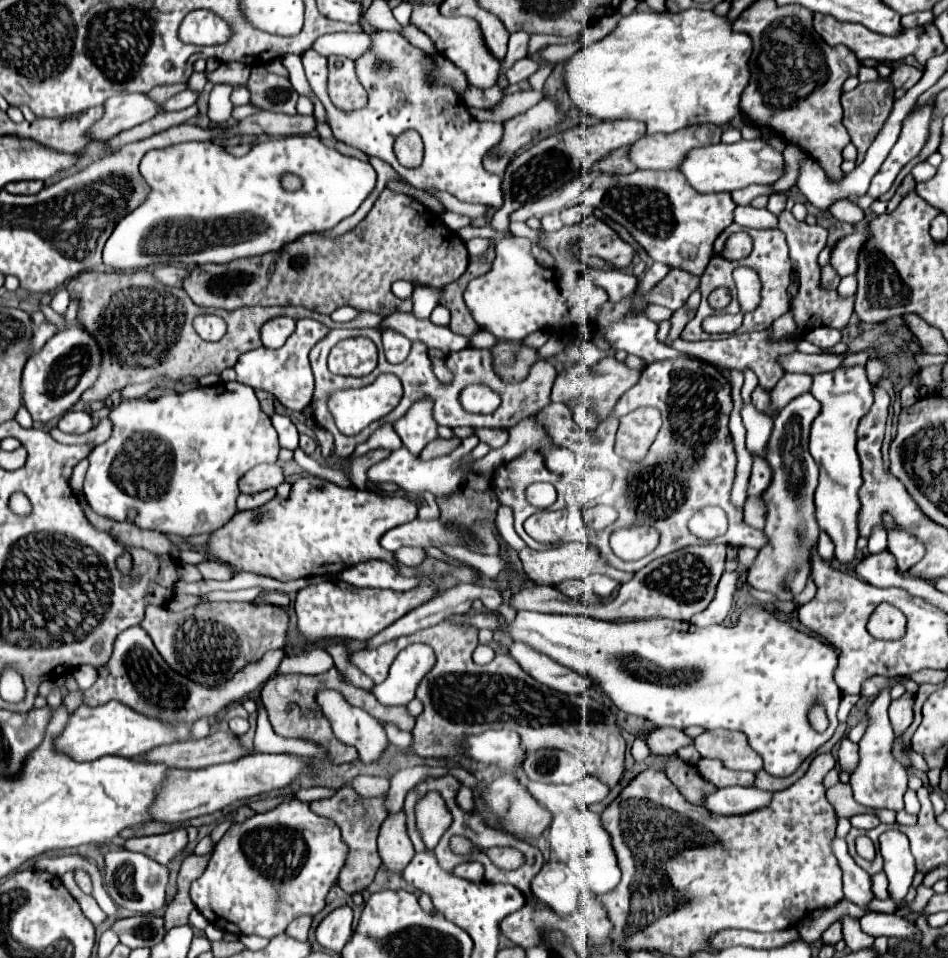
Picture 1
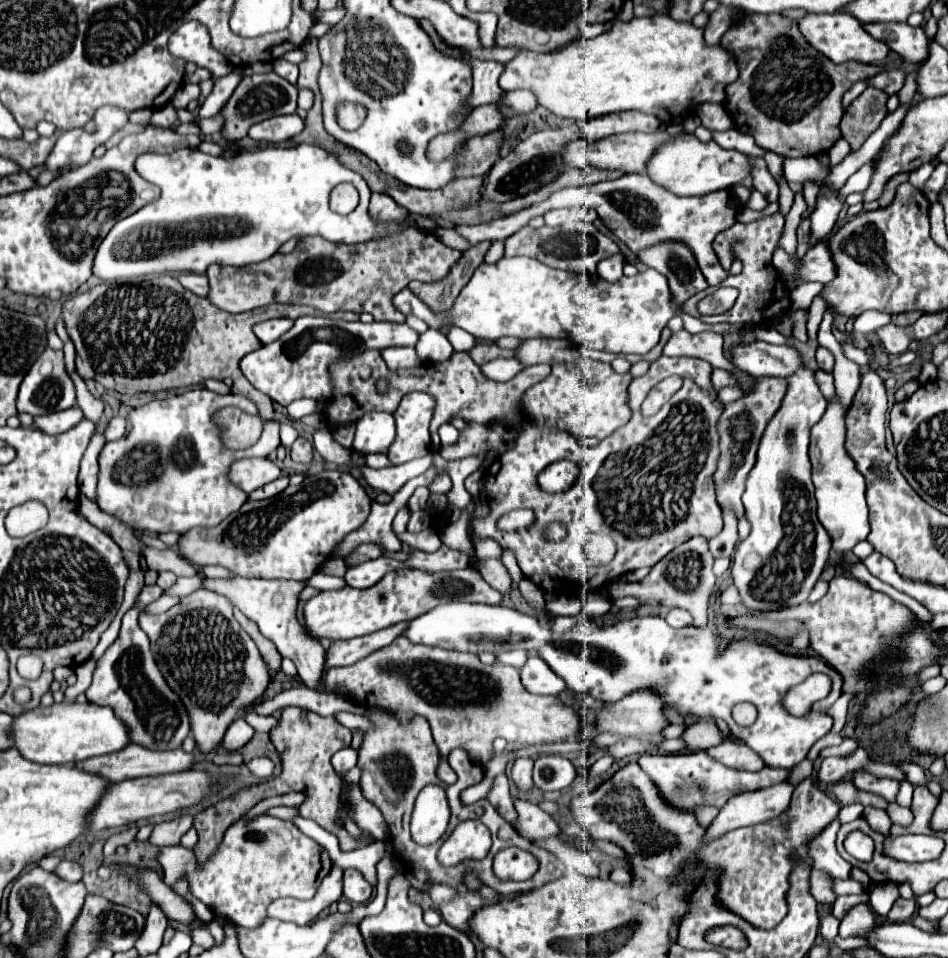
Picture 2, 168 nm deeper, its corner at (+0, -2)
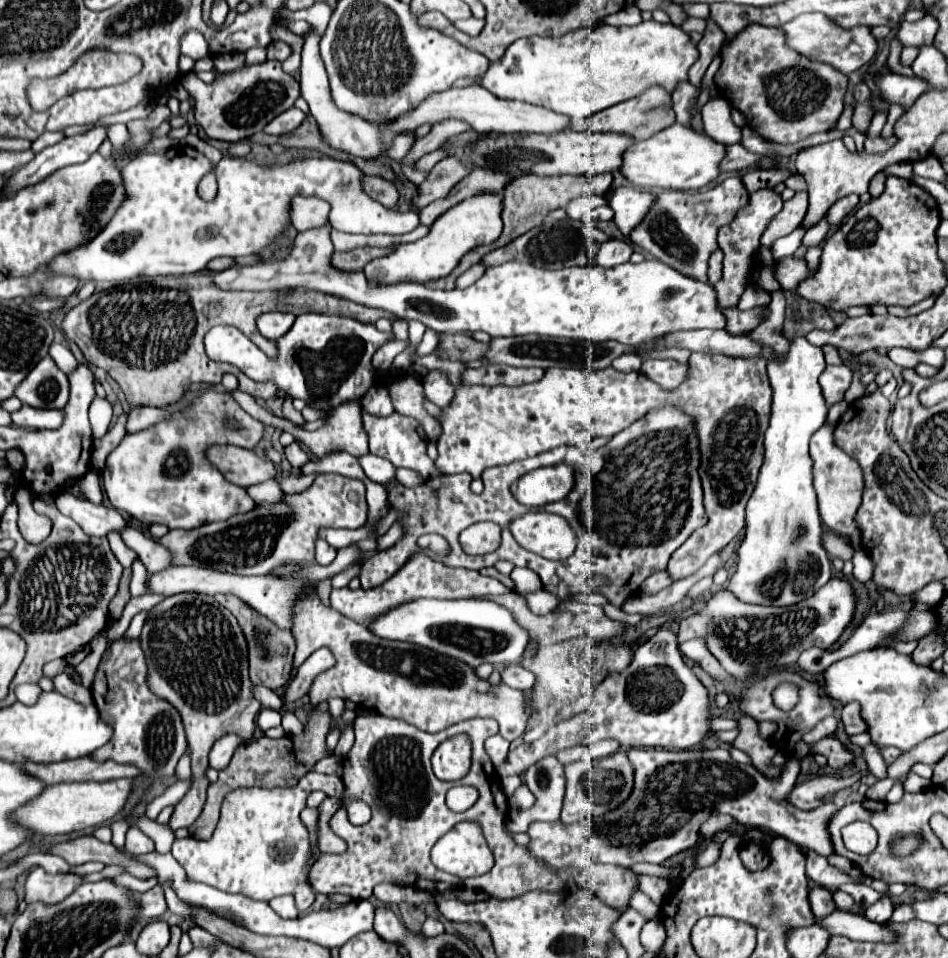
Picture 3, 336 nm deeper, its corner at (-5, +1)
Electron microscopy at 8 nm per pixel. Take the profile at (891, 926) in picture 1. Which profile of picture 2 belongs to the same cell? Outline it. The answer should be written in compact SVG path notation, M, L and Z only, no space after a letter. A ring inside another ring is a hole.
M857 904L853 906L847 916L841 920L839 926L839 936L841 938L865 938L869 930L875 930L879 924L879 918L873 916L867 904Z

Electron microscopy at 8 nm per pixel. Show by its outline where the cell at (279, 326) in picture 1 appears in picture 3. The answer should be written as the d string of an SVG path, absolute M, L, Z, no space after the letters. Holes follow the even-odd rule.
M264 313L258 317L258 329L266 339L280 339L294 325L294 315L290 313Z

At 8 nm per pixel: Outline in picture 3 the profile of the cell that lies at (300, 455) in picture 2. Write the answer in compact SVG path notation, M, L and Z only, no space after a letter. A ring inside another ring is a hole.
M292 443L292 445L288 445L288 447L284 447L284 457L290 461L290 465L292 467L302 467L306 461L308 461L308 455L306 455L306 451L298 445L298 443Z

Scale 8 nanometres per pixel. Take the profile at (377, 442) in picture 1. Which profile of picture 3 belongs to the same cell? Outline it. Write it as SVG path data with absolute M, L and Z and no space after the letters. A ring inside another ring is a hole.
M386 385L370 387L370 391L362 399L362 407L372 415L380 415L380 417L392 415L394 407L392 407L390 395L388 395L388 387Z

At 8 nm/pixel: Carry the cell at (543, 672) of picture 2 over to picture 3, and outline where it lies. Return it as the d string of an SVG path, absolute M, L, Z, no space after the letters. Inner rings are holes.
M508 665L502 673L502 683L506 683L508 687L514 687L518 691L530 691L534 685L534 673L526 671L522 665Z

